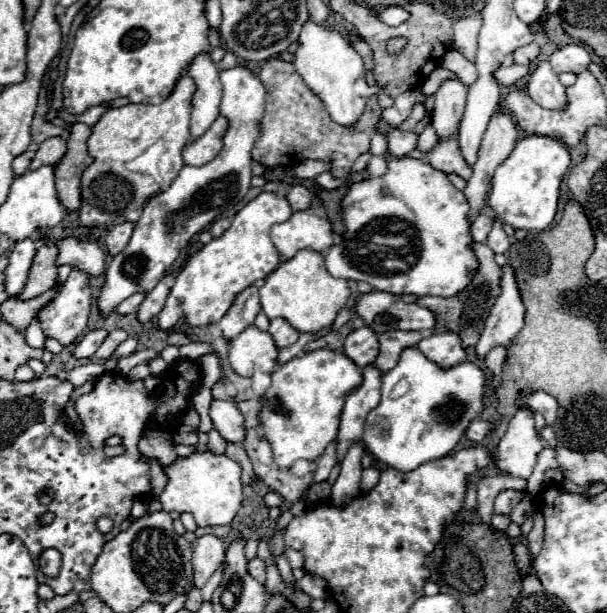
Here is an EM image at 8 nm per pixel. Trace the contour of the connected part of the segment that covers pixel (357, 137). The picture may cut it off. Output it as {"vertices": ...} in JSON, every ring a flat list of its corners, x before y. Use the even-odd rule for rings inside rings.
{"vertices":[[279,58,267,60,259,72,259,80,267,88,263,134,259,136,259,140,263,140,263,144,255,144,255,148,253,148,253,160,257,160,259,164,271,166,271,168,273,166,293,168,295,162,301,162,307,158,327,160,327,162,331,162,329,172,335,178,341,178,351,170,353,162,363,152,369,150,369,140,375,134,375,124,381,120,381,112,383,112,383,108,377,102,377,96,375,96,375,108,369,108,369,114,361,114,361,118,351,128,341,128,339,124,335,124,331,120,321,98,305,86,301,76,297,76,291,62,285,62],[273,156,277,156,277,162,273,162,275,160]]}

